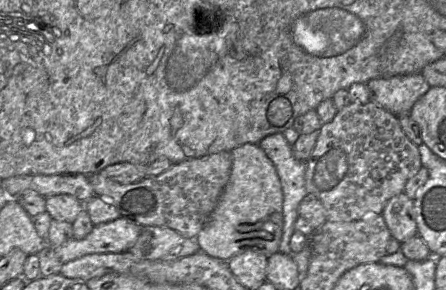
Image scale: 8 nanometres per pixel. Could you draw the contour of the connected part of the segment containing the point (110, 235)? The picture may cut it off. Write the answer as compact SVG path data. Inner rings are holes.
M124 216L94 225L92 231L83 239L72 238L65 244L54 248L62 263L93 253L120 253L130 250L136 243L142 227Z

